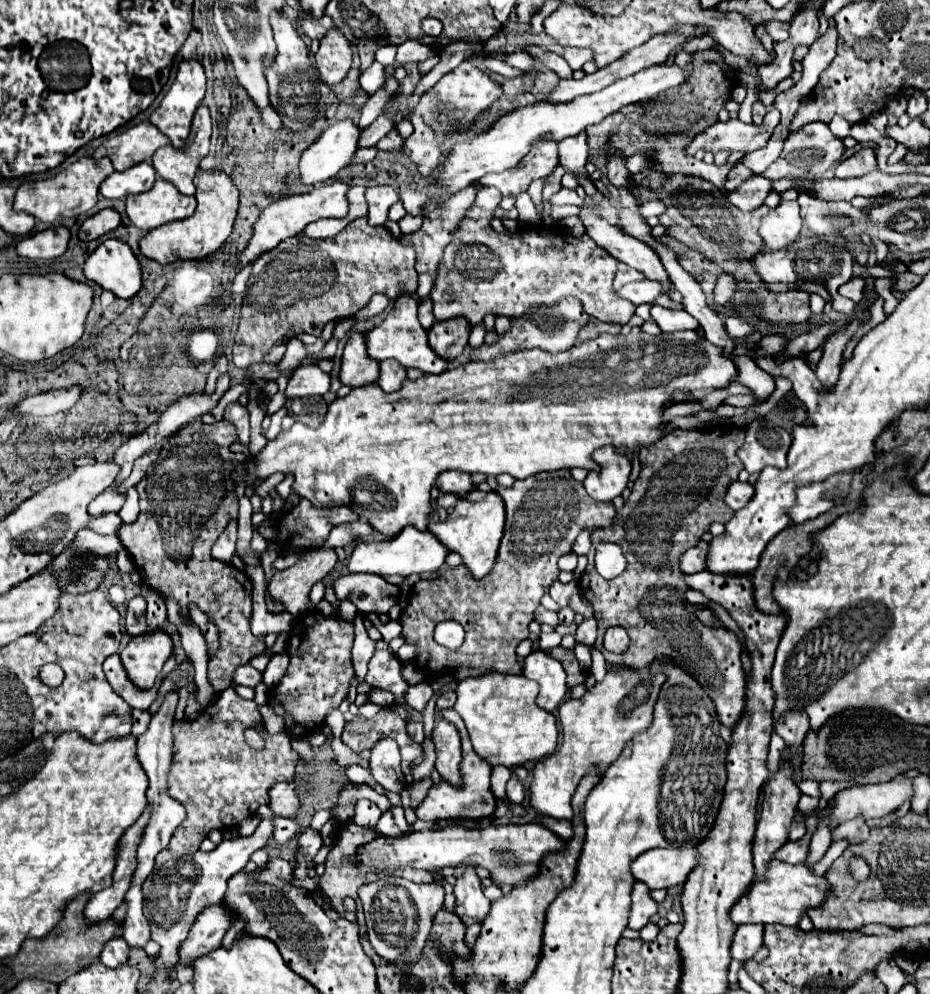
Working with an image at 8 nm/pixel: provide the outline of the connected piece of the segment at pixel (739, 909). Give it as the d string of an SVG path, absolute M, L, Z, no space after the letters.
M772 858L772 862L768 862L764 878L756 878L750 890L744 892L742 898L732 906L730 920L736 924L778 922L778 924L798 926L802 914L806 914L808 908L816 908L820 906L820 902L824 902L826 892L828 892L828 882L824 876L822 878L814 876L814 872L804 864L792 866L792 864Z

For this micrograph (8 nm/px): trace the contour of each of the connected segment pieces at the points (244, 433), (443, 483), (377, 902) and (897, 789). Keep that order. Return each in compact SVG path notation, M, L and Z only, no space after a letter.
M235 402L226 407L224 419L232 422L236 426L236 442L240 442L242 446L248 446L250 440L250 424L249 413L245 406L239 402Z
M446 470L436 478L436 486L440 488L440 492L452 492L452 494L466 494L468 490L472 490L472 480L468 474L458 472L458 470Z
M380 878L358 888L358 898L364 906L368 938L376 954L398 966L416 962L428 940L434 914L444 906L444 888L440 882L414 884L406 878Z
M896 776L884 784L870 784L870 786L856 786L850 790L842 790L830 802L836 802L834 808L814 810L820 818L828 816L830 820L850 820L858 814L864 818L882 818L892 814L906 798L912 796L912 780L904 776Z

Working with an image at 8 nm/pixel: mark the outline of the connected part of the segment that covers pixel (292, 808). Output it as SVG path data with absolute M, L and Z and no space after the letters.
M282 782L270 790L270 808L284 818L294 818L298 812L298 782Z

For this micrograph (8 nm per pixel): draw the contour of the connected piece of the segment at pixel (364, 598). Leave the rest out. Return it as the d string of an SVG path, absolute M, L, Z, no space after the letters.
M367 573L348 574L334 582L338 600L350 600L365 615L374 610L390 610L398 602L398 586L388 584L379 575Z

